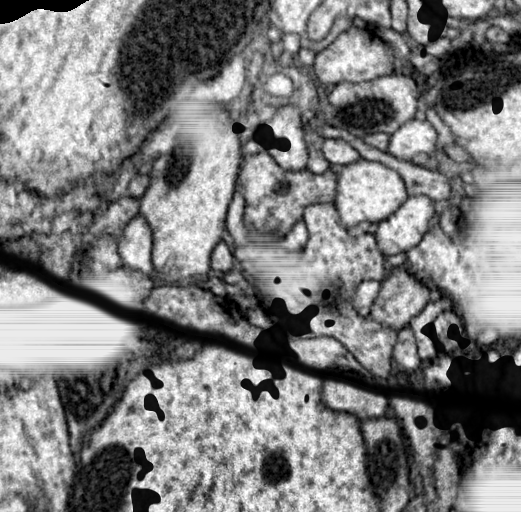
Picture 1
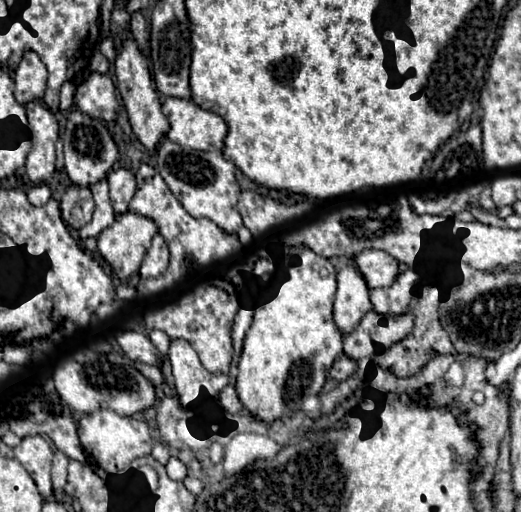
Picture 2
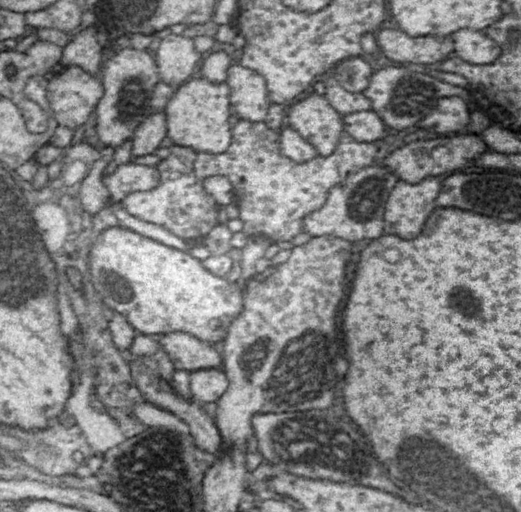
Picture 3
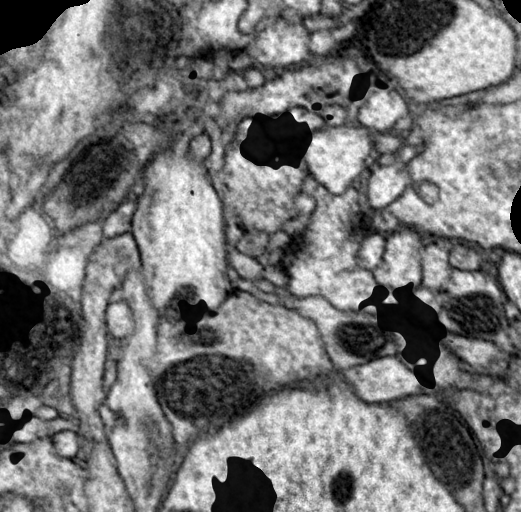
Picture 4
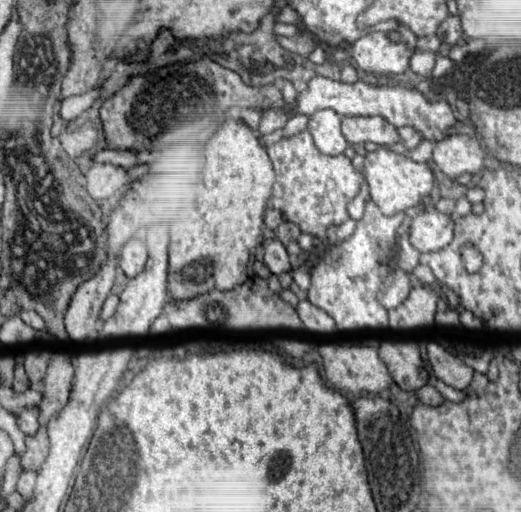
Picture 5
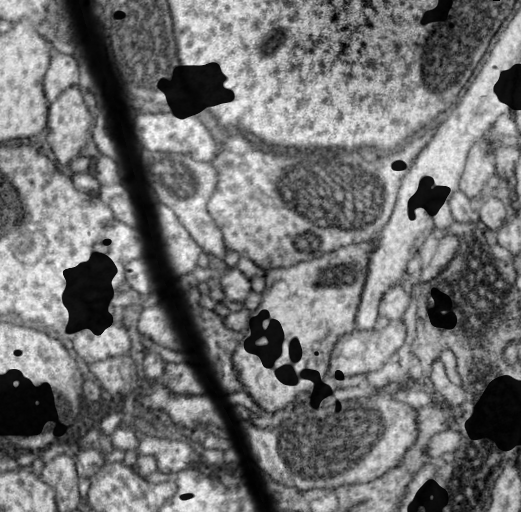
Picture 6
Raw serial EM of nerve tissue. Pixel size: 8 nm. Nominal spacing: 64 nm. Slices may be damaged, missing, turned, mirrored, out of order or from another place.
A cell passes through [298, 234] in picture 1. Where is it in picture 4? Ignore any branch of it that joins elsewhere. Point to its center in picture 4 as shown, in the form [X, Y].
[305, 204]

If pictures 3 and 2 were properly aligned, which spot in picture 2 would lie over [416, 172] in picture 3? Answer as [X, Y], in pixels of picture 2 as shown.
[162, 125]

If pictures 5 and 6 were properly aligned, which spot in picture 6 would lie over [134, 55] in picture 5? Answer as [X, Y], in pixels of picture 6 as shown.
[358, 493]

